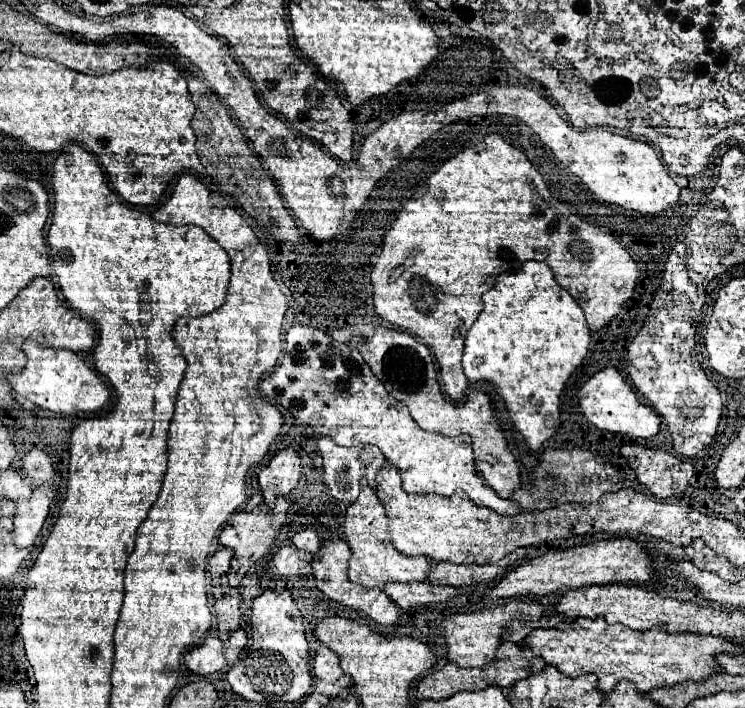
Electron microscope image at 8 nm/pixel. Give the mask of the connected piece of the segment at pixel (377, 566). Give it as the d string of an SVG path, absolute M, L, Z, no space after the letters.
M363 490L357 496L353 504L347 506L345 510L345 522L343 522L343 534L345 540L353 552L349 568L355 572L355 582L365 588L383 588L387 582L423 582L427 580L431 572L431 560L425 556L405 556L397 552L389 540L389 526L387 526L387 516L381 506L381 500L377 498L375 492L365 496Z

